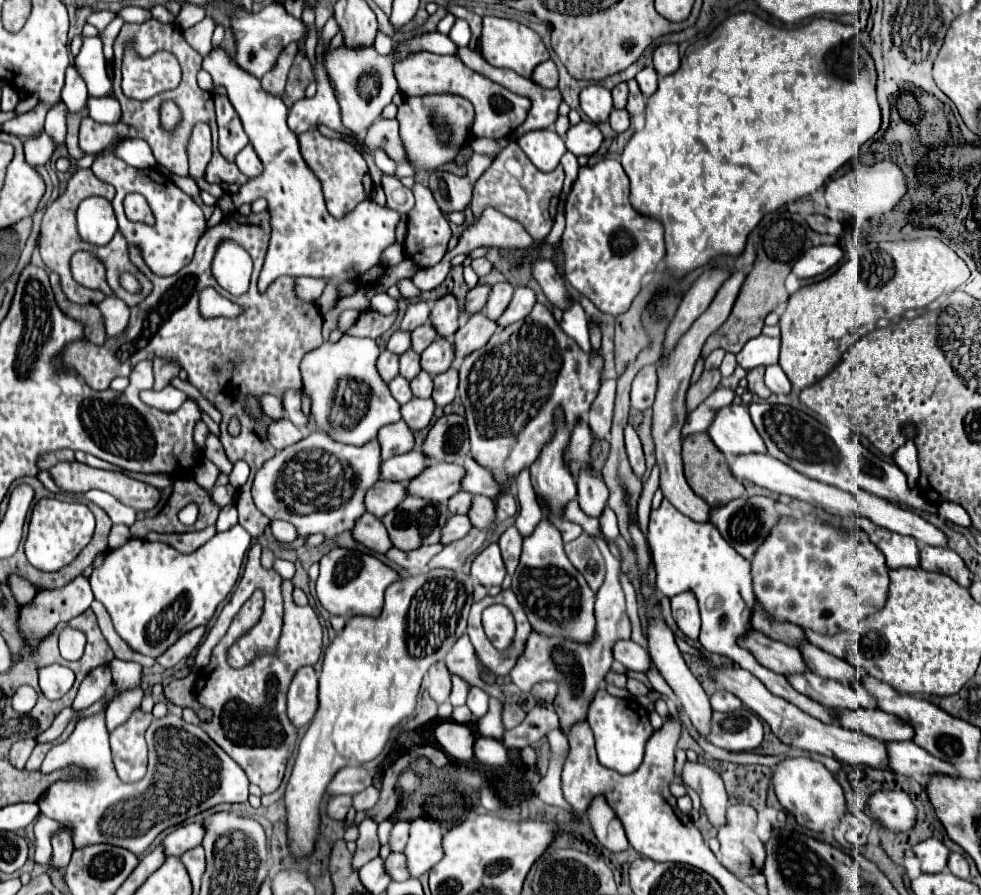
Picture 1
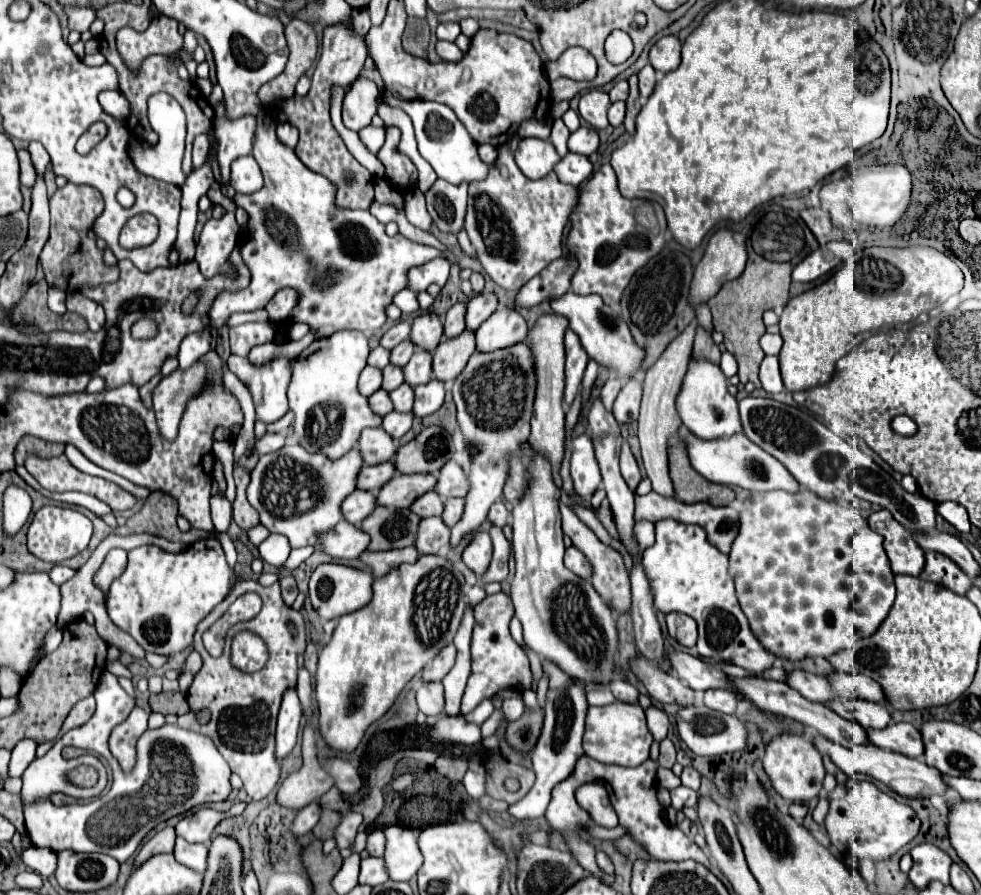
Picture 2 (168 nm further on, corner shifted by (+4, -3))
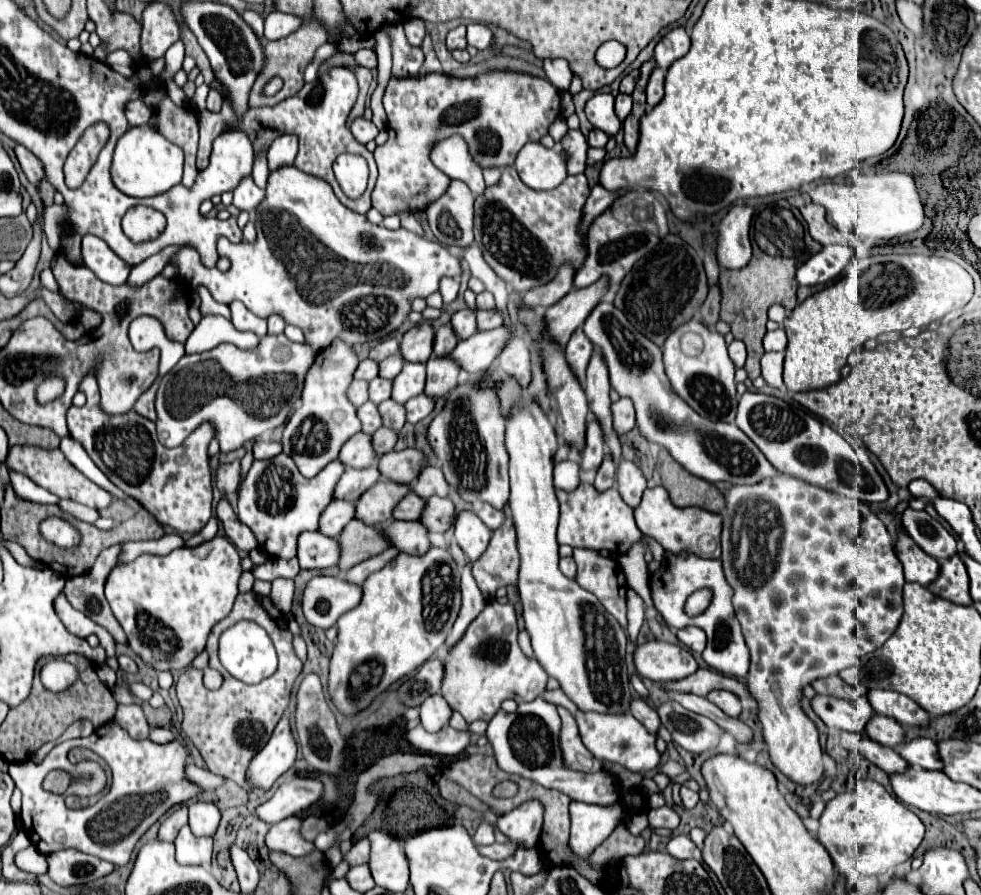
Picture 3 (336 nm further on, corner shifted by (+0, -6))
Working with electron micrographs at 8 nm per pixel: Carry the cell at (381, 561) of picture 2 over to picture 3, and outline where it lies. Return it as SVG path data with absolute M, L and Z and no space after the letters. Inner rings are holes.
M390 547L390 549L378 553L378 555L370 557L370 559L366 559L366 561L354 565L352 569L348 569L348 571L342 575L342 579L346 579L348 583L354 583L354 585L362 585L364 579L366 579L370 573L382 569L394 555L398 555L398 551L396 551L394 547Z

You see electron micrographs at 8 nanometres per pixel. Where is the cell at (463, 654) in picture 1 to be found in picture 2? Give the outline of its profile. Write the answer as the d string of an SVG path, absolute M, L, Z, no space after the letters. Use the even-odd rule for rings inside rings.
M450 644L450 646L446 646L446 648L434 658L430 670L424 672L422 680L442 680L442 678L452 670L454 662L456 662L456 646Z

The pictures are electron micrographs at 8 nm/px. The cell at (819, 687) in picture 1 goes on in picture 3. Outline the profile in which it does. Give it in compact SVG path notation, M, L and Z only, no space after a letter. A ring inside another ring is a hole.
M874 715L866 727L868 737L884 747L898 747L904 741L904 729L894 719L888 719L884 715Z

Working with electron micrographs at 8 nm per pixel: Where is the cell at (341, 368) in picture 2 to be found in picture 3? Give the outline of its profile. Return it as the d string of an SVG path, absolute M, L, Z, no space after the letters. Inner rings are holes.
M334 341L328 349L316 355L314 365L306 375L302 405L290 415L282 433L282 453L290 455L304 477L314 477L326 463L338 457L340 447L360 431L354 405L346 399L346 389L352 383L352 373L358 367L358 357L344 341Z

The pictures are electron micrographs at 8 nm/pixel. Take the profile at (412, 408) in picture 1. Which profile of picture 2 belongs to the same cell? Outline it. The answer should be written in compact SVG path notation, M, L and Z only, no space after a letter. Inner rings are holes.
M390 412L390 414L384 416L382 428L386 428L386 432L390 436L394 436L396 440L400 440L412 428L412 420L414 420L414 412L406 412L406 414Z

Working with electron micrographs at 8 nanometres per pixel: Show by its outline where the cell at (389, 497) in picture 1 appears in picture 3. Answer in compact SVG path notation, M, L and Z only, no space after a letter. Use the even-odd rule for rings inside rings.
M332 501L326 511L322 511L322 519L318 523L318 533L338 537L342 527L354 519L354 505L346 501Z

